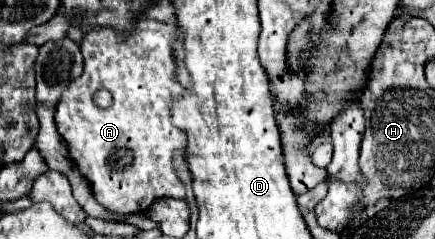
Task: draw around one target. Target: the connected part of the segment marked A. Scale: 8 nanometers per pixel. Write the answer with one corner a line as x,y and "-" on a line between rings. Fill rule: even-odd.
139,19
125,39
121,39
119,33
109,27
91,29
81,43
81,53
85,59
83,73
63,91
55,109
57,129
69,147
71,159
91,183
97,203
119,215
143,213
155,199
161,197
185,197
185,185
173,167
173,153
187,149
185,131
171,123
173,99
181,97
185,91
185,87
177,81
177,65
173,57
177,29
179,27
175,23
159,23
151,19
-
101,87
113,95
113,105
109,109
99,109
93,105
93,93

